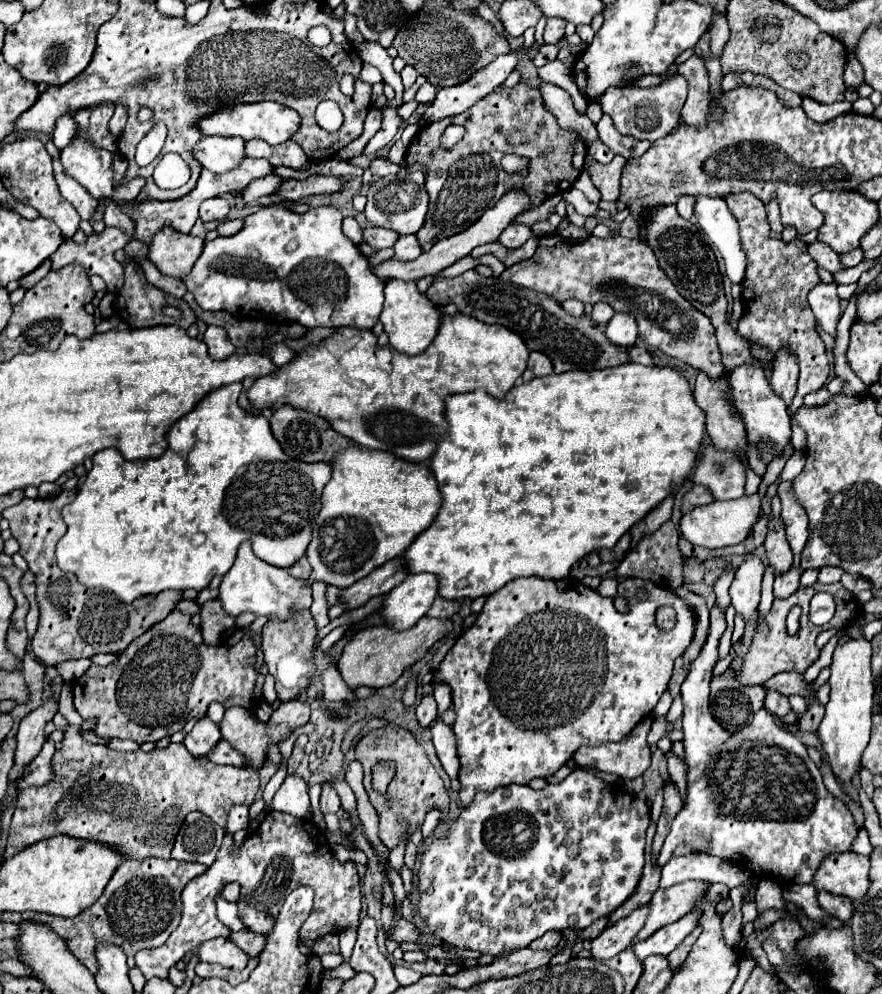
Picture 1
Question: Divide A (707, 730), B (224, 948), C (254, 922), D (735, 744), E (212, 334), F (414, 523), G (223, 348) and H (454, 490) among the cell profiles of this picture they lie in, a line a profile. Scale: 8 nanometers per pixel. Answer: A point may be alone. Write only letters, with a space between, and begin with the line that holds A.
A D
B
C
E G
F
H

